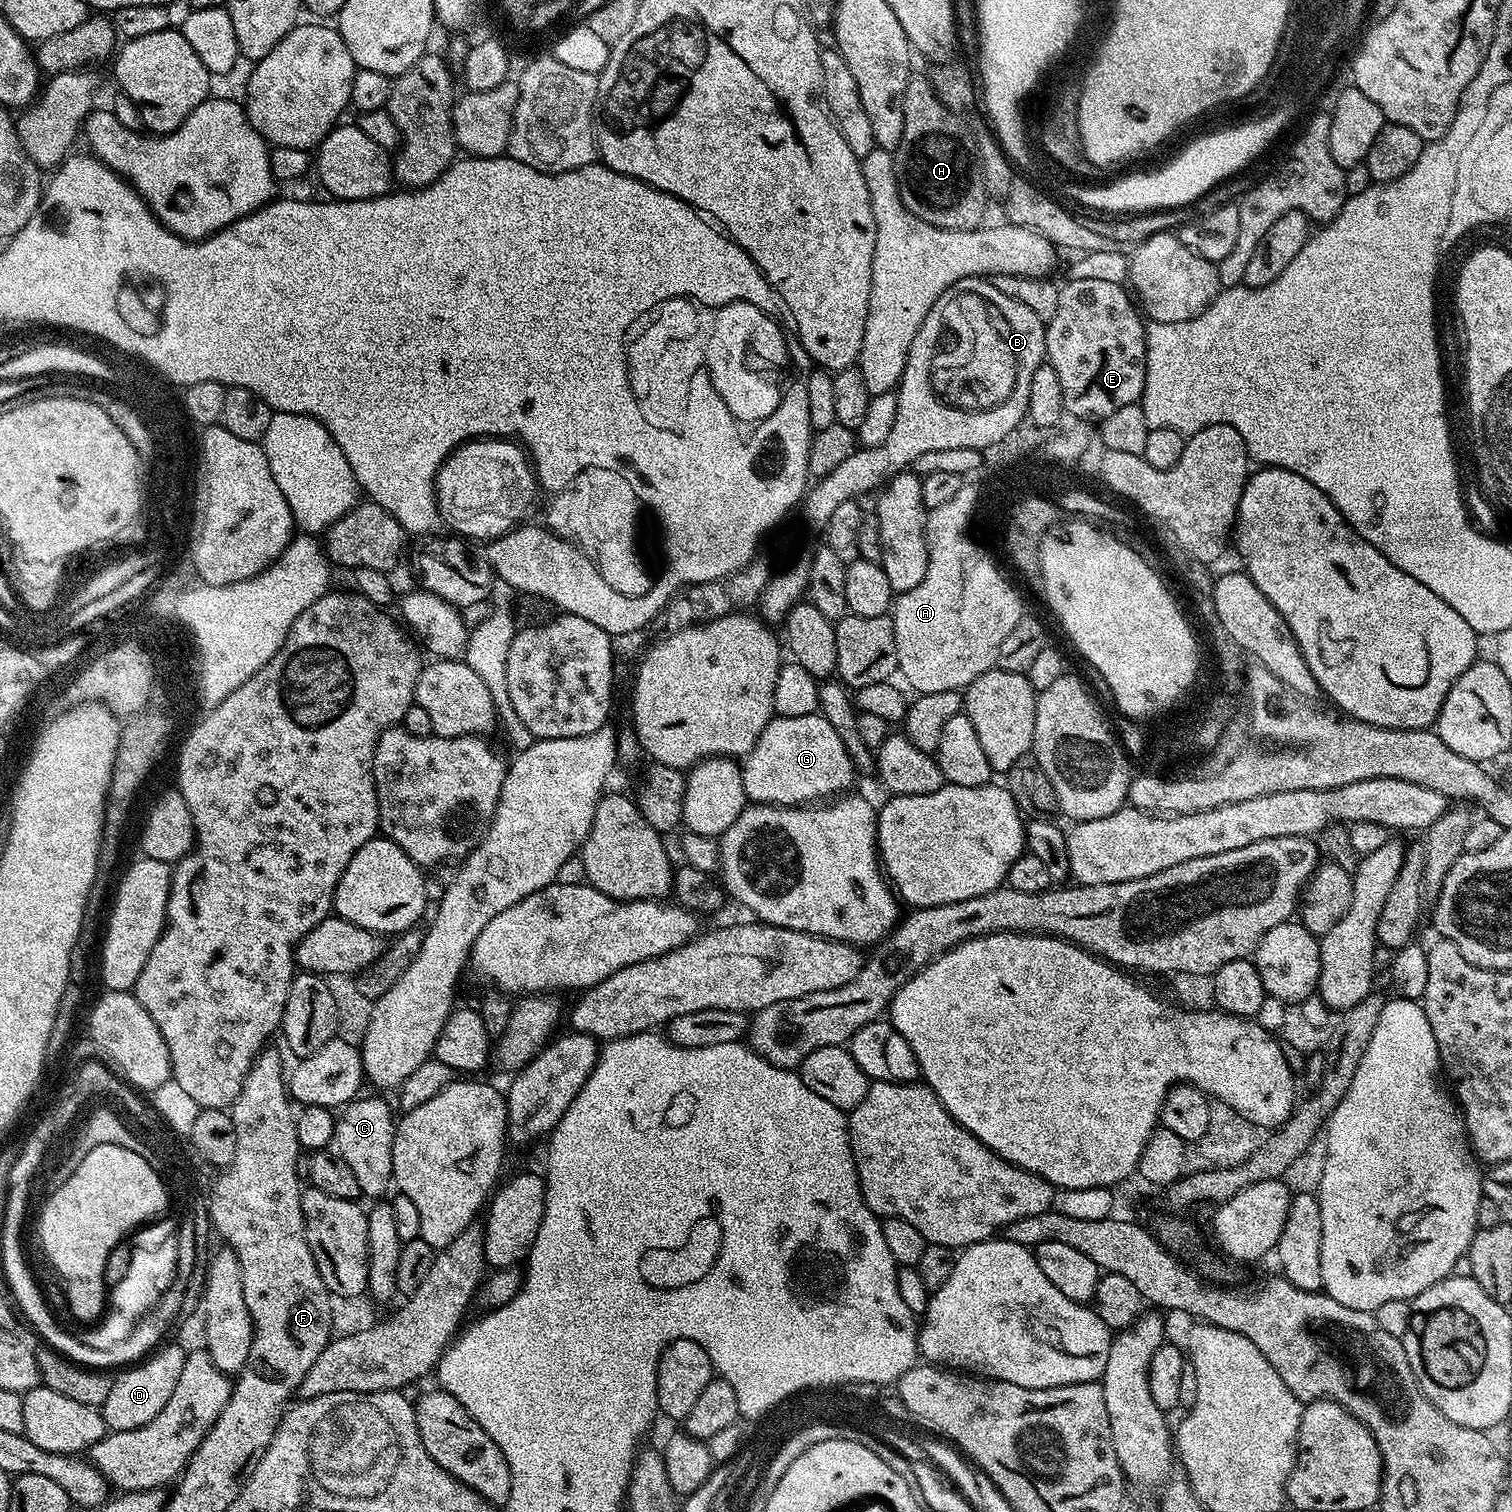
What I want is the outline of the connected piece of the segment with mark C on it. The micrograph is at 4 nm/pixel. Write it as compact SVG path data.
M367 1094L361 1095L359 1098L350 1101L349 1104L344 1105L343 1108L339 1109L338 1115L336 1116L336 1139L334 1141L335 1151L340 1153L340 1157L350 1165L350 1171L354 1173L354 1178L358 1182L358 1186L360 1187L361 1193L365 1197L367 1196L376 1196L372 1198L380 1198L384 1191L389 1187L390 1189L393 1187L394 1181L392 1178L392 1151L394 1150L394 1138L396 1137L396 1125L397 1121L392 1120L392 1108L387 1104L384 1100L379 1100L376 1096L367 1096Z

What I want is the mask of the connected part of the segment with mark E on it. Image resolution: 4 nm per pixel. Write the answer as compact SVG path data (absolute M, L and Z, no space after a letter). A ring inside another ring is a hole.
M1084 276L1060 288L1058 310L1054 318L1046 321L1044 350L1046 362L1058 374L1064 411L1069 417L1103 418L1143 397L1146 386L1146 324L1140 318L1141 313L1129 289L1112 280Z

